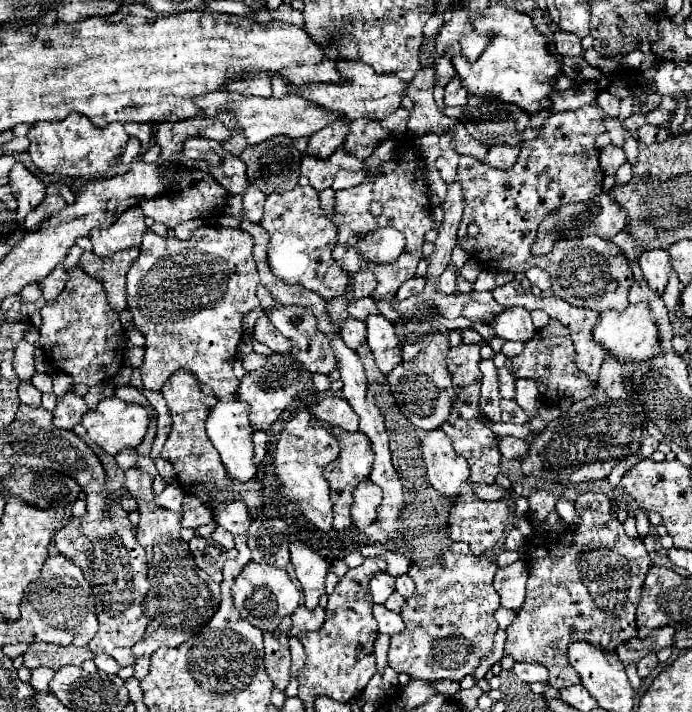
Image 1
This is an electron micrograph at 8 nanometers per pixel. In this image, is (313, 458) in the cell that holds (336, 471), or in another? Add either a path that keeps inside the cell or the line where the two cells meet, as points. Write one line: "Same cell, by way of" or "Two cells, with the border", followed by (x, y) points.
Two cells, with the border (325, 424), (339, 439), (340, 446), (340, 452), (336, 460), (323, 466), (325, 478), (329, 481), (331, 487), (334, 514), (333, 529)

